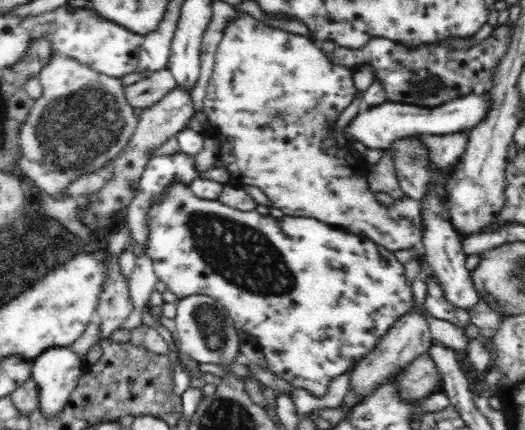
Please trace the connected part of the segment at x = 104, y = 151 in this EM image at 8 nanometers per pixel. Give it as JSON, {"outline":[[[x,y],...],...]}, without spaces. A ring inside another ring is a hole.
{"outline":[[[52,51],[49,62],[43,64],[38,77],[43,87],[43,95],[32,101],[30,113],[20,127],[21,155],[24,154],[28,159],[28,163],[20,163],[20,168],[38,189],[56,199],[64,199],[67,197],[66,187],[76,181],[76,177],[82,177],[92,171],[101,171],[110,159],[114,159],[125,149],[128,140],[134,135],[139,111],[128,104],[125,86],[120,77],[98,73],[71,57],[64,57]]]}

